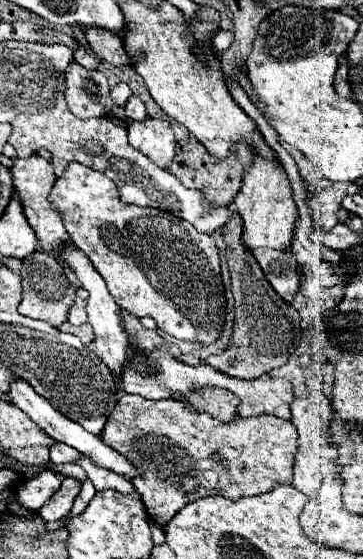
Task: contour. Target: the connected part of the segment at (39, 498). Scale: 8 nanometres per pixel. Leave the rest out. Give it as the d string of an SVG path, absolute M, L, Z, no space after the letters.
M38 472L36 476L24 480L18 486L20 504L38 512L50 500L50 496L60 488L62 480L64 476L58 472Z

